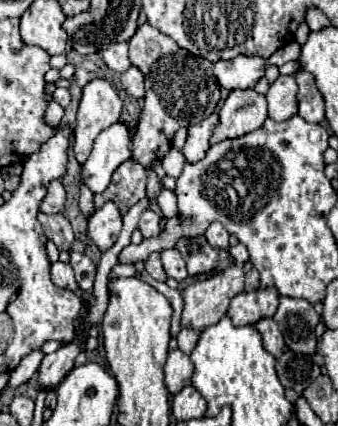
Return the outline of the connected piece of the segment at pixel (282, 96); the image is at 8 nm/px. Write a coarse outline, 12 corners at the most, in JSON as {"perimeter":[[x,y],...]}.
{"perimeter":[[294,75],[278,77],[268,99],[268,117],[286,121],[298,113]]}

